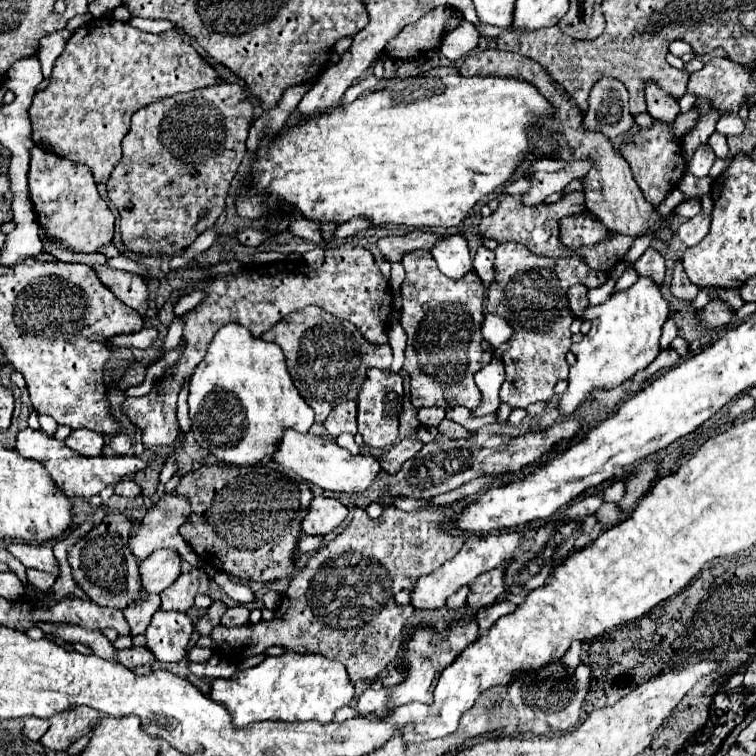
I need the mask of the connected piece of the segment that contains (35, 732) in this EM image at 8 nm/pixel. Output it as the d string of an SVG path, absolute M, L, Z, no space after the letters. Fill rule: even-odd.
M27 719L25 727L23 727L23 735L29 737L31 741L39 741L43 737L43 733L47 731L47 719Z

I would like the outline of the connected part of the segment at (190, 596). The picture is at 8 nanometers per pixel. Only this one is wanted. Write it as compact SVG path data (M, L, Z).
M193 568L179 575L173 587L161 593L161 609L163 611L189 611L199 593L209 595L209 575L202 568Z

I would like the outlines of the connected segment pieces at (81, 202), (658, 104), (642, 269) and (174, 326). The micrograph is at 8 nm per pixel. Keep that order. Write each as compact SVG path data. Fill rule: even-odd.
M33 147L29 167L29 195L39 227L53 237L51 247L69 249L75 253L95 253L99 247L113 243L115 217L101 199L89 167L41 151L41 147Z
M651 83L647 87L647 107L655 119L667 125L673 125L679 115L677 101L673 97L667 97L657 85L651 85Z
M647 249L637 261L635 261L635 269L639 275L653 275L653 279L657 279L657 283L663 283L665 277L665 259L657 249Z
M177 317L177 319L171 323L169 333L167 333L167 337L165 337L165 343L163 343L165 351L177 347L179 341L181 341L181 335L183 335L183 317Z

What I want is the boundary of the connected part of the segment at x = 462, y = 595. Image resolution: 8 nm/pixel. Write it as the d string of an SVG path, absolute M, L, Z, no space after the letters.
M461 587L457 593L453 593L449 599L447 599L447 607L457 611L457 609L463 609L465 603L467 603L467 595L469 595L469 587Z

